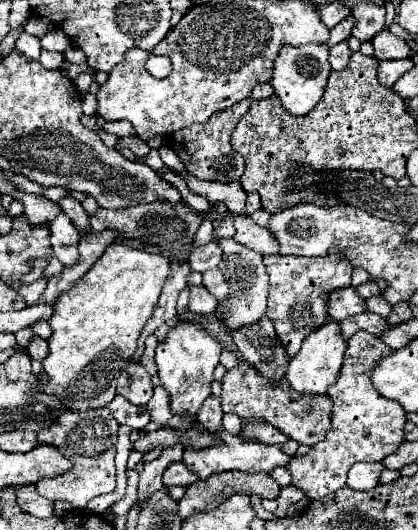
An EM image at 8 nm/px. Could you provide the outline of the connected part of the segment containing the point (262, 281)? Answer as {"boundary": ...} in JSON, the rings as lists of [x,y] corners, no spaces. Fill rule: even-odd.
{"boundary":[[[221,238],[221,240],[217,240],[217,244],[223,250],[223,262],[225,262],[223,276],[229,280],[229,286],[233,290],[233,294],[229,296],[229,316],[223,316],[221,322],[227,324],[229,328],[257,322],[265,314],[267,288],[269,288],[269,276],[267,276],[265,264],[263,264],[263,256],[229,238]]]}

